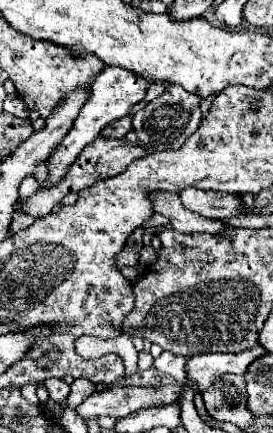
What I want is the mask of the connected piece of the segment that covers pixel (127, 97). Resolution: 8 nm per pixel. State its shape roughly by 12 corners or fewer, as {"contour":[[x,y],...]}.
{"contour":[[121,67],[93,81],[63,143],[47,159],[55,185],[101,129],[139,103],[151,83]]}

